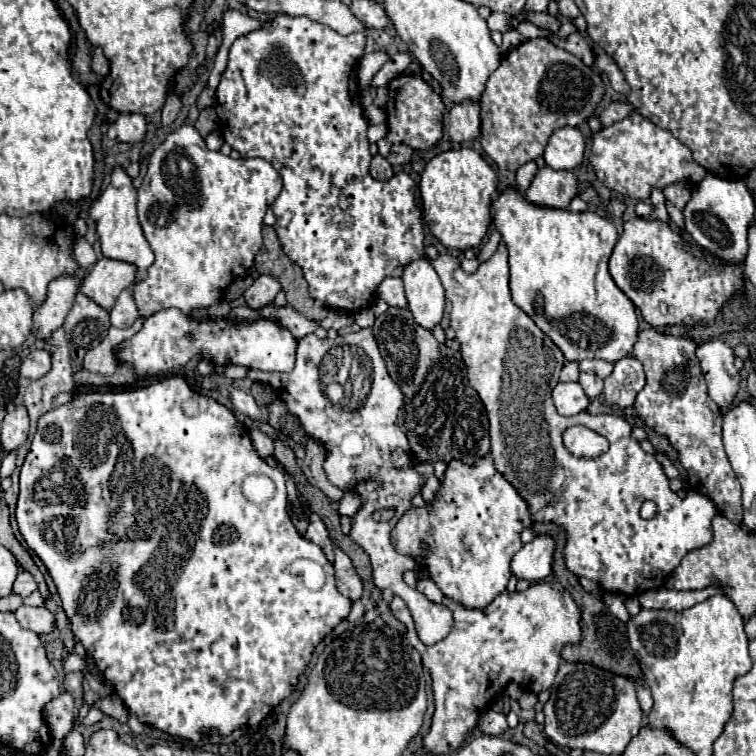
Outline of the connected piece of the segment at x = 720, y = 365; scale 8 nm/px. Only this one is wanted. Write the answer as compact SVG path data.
M710 340L698 346L696 350L704 380L708 384L710 398L724 410L728 408L738 394L740 374L734 366L734 352L720 340Z

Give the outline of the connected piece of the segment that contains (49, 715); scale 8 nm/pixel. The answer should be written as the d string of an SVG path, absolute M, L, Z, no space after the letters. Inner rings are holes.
M70 692L60 694L46 706L46 722L54 738L64 738L72 730L74 720L74 698Z

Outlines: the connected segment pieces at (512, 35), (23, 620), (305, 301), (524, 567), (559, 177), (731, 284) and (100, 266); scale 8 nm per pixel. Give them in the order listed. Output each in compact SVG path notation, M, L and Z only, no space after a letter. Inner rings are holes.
M510 30L510 32L504 34L504 42L502 42L500 50L502 50L502 52L508 52L508 50L516 48L516 46L522 44L522 42L524 42L524 36L522 36L520 32L516 32L516 30Z
M20 606L16 612L18 622L22 624L22 628L32 630L36 634L48 634L54 628L54 616L44 608L36 608L36 606Z
M264 226L262 234L264 234L264 244L254 260L256 274L258 276L270 274L278 278L286 292L286 300L292 308L296 308L300 314L304 314L310 320L316 320L316 322L324 320L328 314L328 308L316 306L314 300L310 298L308 282L302 274L302 268L284 254L274 226Z
M548 534L536 536L532 542L524 544L512 558L512 572L516 578L524 578L530 582L542 582L552 574L552 558L554 558L554 538Z
M544 166L538 170L530 184L526 198L538 206L568 208L572 198L578 194L578 178L568 170L552 170Z
M632 218L624 224L624 232L618 238L618 244L610 258L610 274L616 282L616 286L634 302L634 306L642 312L644 320L652 328L664 328L664 326L708 326L716 320L720 308L734 296L740 294L744 288L742 278L736 274L740 266L728 264L710 254L708 250L702 250L700 246L690 244L686 238L678 234L678 230L662 220L652 218Z
M100 258L84 278L80 292L86 294L96 304L100 304L104 310L110 310L118 294L124 288L132 286L134 280L136 280L136 266L130 266L130 262Z

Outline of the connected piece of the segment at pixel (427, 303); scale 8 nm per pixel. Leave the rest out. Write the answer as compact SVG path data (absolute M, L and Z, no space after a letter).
M420 258L410 266L406 266L402 280L406 288L408 308L414 320L422 328L432 330L436 324L440 324L446 302L444 302L444 288L430 260Z

